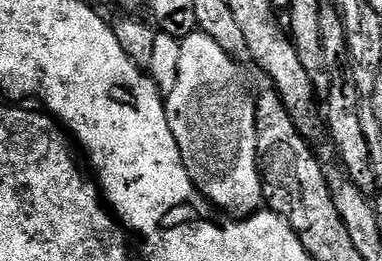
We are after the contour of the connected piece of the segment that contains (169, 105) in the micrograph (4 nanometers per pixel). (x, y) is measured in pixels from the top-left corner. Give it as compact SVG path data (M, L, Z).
M198 30L193 32L187 39L181 41L179 56L179 78L176 80L175 89L166 95L166 112L168 114L168 125L175 135L176 144L179 146L180 156L183 158L184 166L195 182L195 186L204 194L206 200L224 215L230 218L244 218L252 216L254 212L262 207L262 184L260 168L258 166L258 130L257 130L257 92L241 62L232 57L229 52L223 50L221 46L209 35Z

